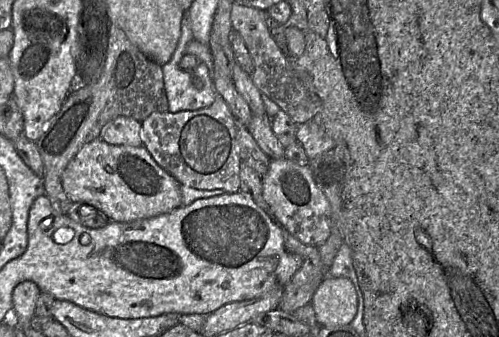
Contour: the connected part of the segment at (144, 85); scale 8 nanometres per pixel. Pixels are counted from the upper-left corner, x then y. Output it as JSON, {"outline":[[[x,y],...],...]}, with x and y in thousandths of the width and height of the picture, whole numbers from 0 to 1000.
{"outline":[[[216,71],[214,80],[216,136],[206,196],[190,228],[162,237],[154,258],[142,264],[120,329],[90,365],[84,398],[70,421],[88,490],[88,579],[116,632],[132,635],[146,602],[134,585],[124,546],[124,516],[132,493],[170,427],[198,407],[204,377],[214,362],[238,344],[263,347],[285,362],[309,332],[339,332],[325,202],[281,154],[240,83],[224,71]]]}

